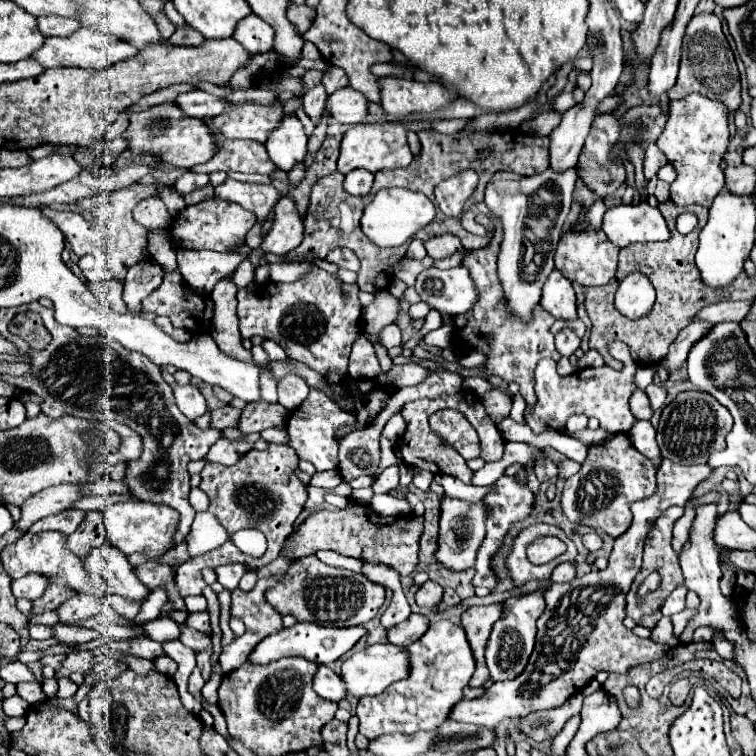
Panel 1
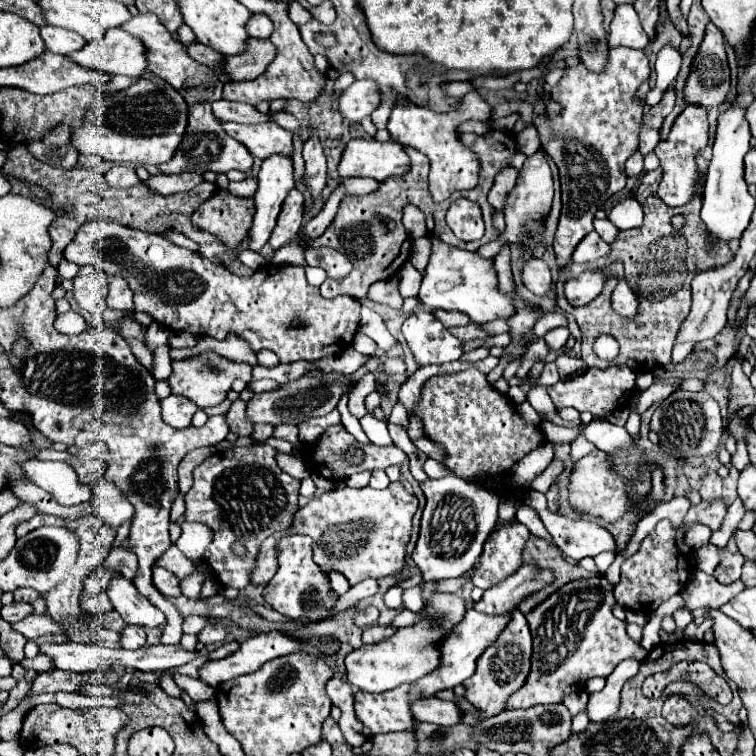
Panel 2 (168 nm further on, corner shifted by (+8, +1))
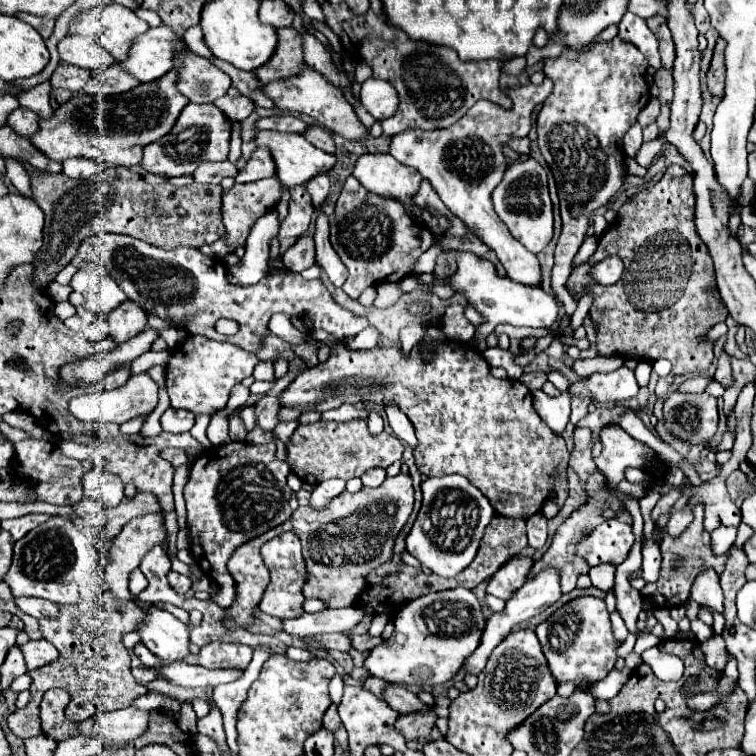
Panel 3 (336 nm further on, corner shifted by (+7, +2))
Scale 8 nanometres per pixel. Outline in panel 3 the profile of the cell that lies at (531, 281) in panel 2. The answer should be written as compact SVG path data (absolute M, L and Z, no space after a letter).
M549 78L543 84L529 84L518 88L509 88L508 93L513 102L513 110L505 110L493 102L479 100L465 118L455 122L451 128L443 130L407 130L405 134L397 134L391 140L391 156L401 164L415 168L433 190L439 194L443 204L449 208L453 216L457 216L473 234L487 244L507 270L507 276L521 284L539 284L541 268L535 254L529 254L507 230L497 212L493 210L491 192L501 182L507 160L503 154L503 146L507 146L509 138L525 138L531 130L531 114L537 104L541 104L551 94Z

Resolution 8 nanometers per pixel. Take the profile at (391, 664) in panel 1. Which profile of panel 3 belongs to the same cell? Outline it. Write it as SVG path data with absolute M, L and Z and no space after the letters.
M457 586L451 590L425 594L407 602L399 610L395 616L393 636L369 652L365 668L371 676L401 686L445 684L461 670L465 658L477 650L483 628L483 606L471 590Z

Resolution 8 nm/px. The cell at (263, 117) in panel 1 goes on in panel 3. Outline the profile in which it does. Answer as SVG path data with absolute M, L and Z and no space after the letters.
M261 130L255 140L257 146L269 146L273 160L277 162L277 176L289 188L305 186L319 174L327 174L337 158L315 148L301 134L281 134L273 130Z

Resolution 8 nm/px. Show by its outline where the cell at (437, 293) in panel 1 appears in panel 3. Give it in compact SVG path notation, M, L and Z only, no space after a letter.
M451 252L457 256L457 274L451 276L447 282L457 290L463 292L467 302L477 308L487 322L479 326L481 334L491 334L497 324L511 324L511 326L529 326L529 328L551 328L559 318L559 302L553 294L545 292L541 286L527 286L513 282L507 276L499 276L495 266L475 254L469 252Z

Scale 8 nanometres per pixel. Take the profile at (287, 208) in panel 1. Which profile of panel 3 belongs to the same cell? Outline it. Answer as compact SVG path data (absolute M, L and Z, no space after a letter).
M297 186L297 188L291 188L291 200L289 200L289 214L287 218L283 220L283 224L279 226L279 234L277 238L283 240L283 238L299 238L301 234L307 232L309 224L311 224L311 218L313 218L313 212L315 212L315 206L313 206L313 200L309 196L309 192L303 188L303 186Z

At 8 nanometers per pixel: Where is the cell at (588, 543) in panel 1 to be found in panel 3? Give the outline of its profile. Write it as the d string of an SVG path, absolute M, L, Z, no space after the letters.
M605 520L579 544L579 556L583 556L589 566L619 566L627 558L633 544L635 534L631 530L631 524L621 520Z

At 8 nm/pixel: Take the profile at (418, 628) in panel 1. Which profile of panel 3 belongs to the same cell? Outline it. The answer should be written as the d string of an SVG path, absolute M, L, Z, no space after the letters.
M361 634L361 636L351 636L351 646L359 652L369 652L375 646L381 644L381 638L371 638L369 634Z

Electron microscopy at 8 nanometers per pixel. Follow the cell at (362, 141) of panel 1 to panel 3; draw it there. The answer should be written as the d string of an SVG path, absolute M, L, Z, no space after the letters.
M365 154L357 160L353 176L373 194L395 198L413 206L413 196L419 192L421 174L397 162L391 154Z

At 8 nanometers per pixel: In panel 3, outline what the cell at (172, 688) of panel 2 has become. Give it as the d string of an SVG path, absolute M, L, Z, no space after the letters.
M185 702L185 706L183 706L183 714L181 714L181 718L179 718L179 730L183 730L183 734L197 734L197 726L195 726L195 722L197 722L197 716L195 716L195 712L193 712L193 708L191 708L191 704L189 702Z

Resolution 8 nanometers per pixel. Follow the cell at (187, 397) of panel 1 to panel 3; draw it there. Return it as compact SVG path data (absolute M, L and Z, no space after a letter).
M167 408L161 416L161 426L165 432L171 434L179 434L179 432L189 432L195 424L195 414L187 412L187 410L173 410Z

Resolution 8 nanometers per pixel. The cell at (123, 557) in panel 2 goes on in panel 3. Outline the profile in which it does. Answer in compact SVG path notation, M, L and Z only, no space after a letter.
M133 570L133 574L129 576L129 592L133 596L137 596L141 590L147 588L147 578L143 576L141 570Z

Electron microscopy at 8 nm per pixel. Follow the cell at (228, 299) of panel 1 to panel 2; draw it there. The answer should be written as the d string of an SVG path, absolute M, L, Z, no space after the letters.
M24 143L12 145L12 151L8 153L8 159L4 163L4 171L18 177L18 179L38 183L54 195L54 201L46 203L50 209L60 213L60 217L52 223L52 229L50 229L50 237L52 237L50 265L54 265L54 267L60 263L62 253L64 253L66 245L72 241L72 237L76 235L78 227L84 221L96 221L96 219L112 219L112 221L118 221L122 225L132 227L132 229L140 229L140 231L148 231L148 233L162 233L162 231L174 227L174 229L182 231L186 237L190 237L192 241L196 241L200 245L200 255L204 255L212 263L228 267L236 259L236 253L230 251L220 239L216 239L214 235L208 235L204 231L196 231L196 227L192 227L192 223L190 223L192 211L196 211L196 207L200 207L200 203L204 203L206 199L210 199L218 191L218 187L214 183L202 181L192 191L174 193L170 197L148 193L144 183L138 183L130 189L116 189L116 187L110 187L106 183L104 175L96 173L94 169L86 169L86 167L56 169L52 165L40 163L36 157L32 157L26 151Z

